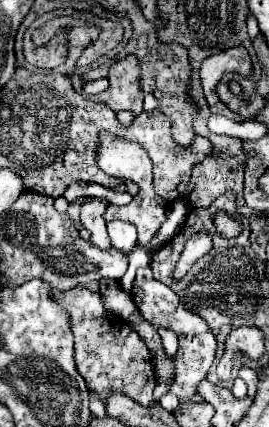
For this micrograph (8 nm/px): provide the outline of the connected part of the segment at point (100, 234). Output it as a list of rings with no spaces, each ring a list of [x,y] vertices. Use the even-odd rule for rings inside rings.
[[[90,199],[82,205],[82,211],[80,211],[80,219],[82,219],[82,225],[92,233],[92,243],[102,249],[102,251],[108,251],[112,247],[112,243],[107,233],[106,221],[103,217],[106,206],[109,202],[105,199]]]

